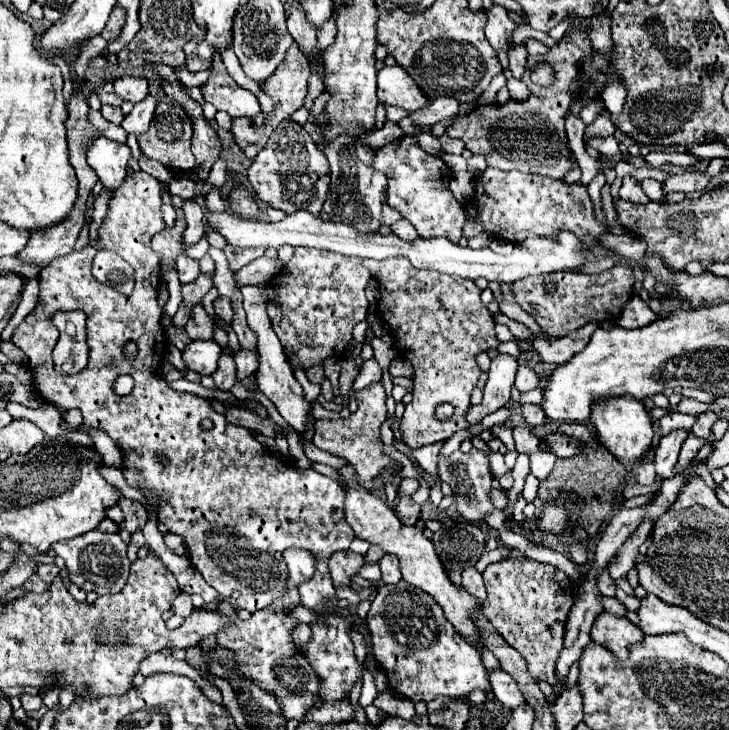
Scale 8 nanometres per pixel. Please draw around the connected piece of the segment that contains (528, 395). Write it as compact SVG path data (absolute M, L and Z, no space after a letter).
M537 387L531 391L522 392L520 394L520 402L521 404L533 403L540 404L543 399L543 390L541 387Z

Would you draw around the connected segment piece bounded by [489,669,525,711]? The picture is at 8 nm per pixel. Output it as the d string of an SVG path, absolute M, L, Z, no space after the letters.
M497 669L495 673L489 675L489 681L491 681L491 689L493 689L495 697L503 705L507 705L511 711L515 707L519 707L519 705L525 705L523 695L521 695L521 691L519 691L519 687L517 687L517 683L515 683L515 679L511 675L507 675L505 671Z

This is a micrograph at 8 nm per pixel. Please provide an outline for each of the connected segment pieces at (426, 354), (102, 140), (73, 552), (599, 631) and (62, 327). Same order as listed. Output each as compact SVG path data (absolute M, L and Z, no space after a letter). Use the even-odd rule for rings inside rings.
M395 257L393 265L371 259L365 259L363 265L381 265L381 269L371 269L381 287L377 313L381 323L393 335L397 353L411 361L415 369L413 399L405 405L401 421L403 441L411 449L419 449L469 429L471 425L465 415L471 407L471 391L481 373L475 355L499 345L495 321L479 297L481 289L471 279L455 279L451 275L415 269L403 257ZM443 401L449 401L455 407L455 413L447 421L437 421L433 413Z
M97 137L87 151L87 163L95 169L105 187L115 191L127 177L127 161L131 159L131 149L125 143L111 141L107 137Z
M89 531L75 539L59 541L57 555L65 559L69 579L83 591L95 591L97 595L109 595L121 591L127 575L129 575L129 559L127 559L127 545L121 541L119 535L107 535L101 531Z
M603 611L591 629L591 639L607 647L607 651L611 651L617 659L627 659L631 643L639 643L639 639L643 639L643 631L639 631L639 627L629 619Z
M55 311L51 315L53 325L59 329L59 339L52 357L59 373L79 373L87 365L85 343L85 315L83 311Z

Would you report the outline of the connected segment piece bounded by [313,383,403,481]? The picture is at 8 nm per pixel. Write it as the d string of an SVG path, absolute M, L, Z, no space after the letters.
M371 383L369 387L357 391L355 399L357 399L357 411L351 413L347 419L317 419L315 421L313 443L323 451L329 451L333 455L341 455L343 459L347 459L355 467L361 481L371 481L375 475L383 471L389 471L389 473L401 471L403 465L397 459L383 453L383 443L379 435L379 427L387 417L383 385Z

